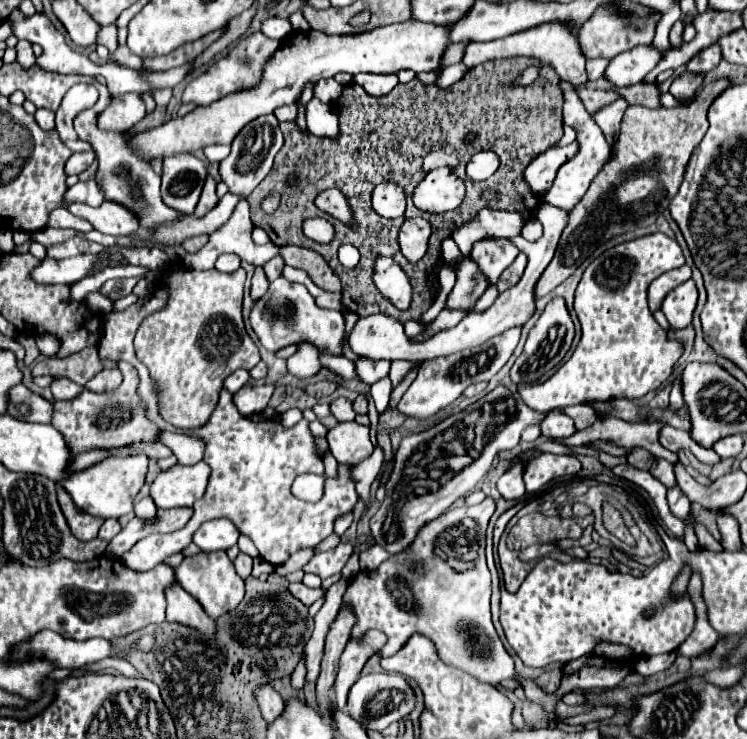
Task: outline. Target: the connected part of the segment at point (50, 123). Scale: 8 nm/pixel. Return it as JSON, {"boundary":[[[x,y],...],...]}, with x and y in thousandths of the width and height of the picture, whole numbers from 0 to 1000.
{"boundary":[[[50,149],[47,152],[47,162],[50,162],[55,176],[60,176],[60,179],[74,176],[74,154],[71,152],[66,152],[66,149]]]}

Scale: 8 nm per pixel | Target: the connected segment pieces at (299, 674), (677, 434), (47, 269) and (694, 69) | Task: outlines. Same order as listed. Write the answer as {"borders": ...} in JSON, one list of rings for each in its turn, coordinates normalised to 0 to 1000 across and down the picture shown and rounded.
{"borders":[[[[403,893],[395,904],[395,909],[390,912],[390,928],[392,928],[392,934],[403,934],[406,926],[408,926],[408,901],[406,901],[406,893]]],[[[892,574],[884,587],[882,587],[882,598],[888,606],[893,606],[893,609],[898,609],[898,612],[909,612],[909,609],[925,609],[930,617],[936,617],[938,622],[941,622],[941,617],[952,617],[952,622],[946,622],[946,625],[963,625],[963,617],[949,606],[938,606],[933,598],[928,598],[925,595],[925,590],[922,590],[922,585],[917,585],[917,582],[906,582],[906,579],[898,579],[894,574]]],[[[114,344],[90,352],[55,352],[52,363],[44,368],[44,376],[55,384],[100,384],[111,379],[130,355],[135,344]]],[[[954,60],[954,62],[944,65],[938,73],[933,73],[920,87],[920,97],[925,97],[925,100],[946,100],[954,92],[960,92],[963,84],[965,84],[965,62],[963,60]]]]}

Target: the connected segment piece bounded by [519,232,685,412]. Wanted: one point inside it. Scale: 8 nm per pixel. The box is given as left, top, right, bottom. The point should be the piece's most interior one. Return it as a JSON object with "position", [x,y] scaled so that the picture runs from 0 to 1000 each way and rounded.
{"position":[830,460]}

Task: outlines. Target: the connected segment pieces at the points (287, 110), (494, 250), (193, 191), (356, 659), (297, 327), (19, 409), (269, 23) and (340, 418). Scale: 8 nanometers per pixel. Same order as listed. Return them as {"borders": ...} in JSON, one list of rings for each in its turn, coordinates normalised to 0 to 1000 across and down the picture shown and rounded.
{"borders":[[[[384,141],[384,143],[376,143],[371,146],[371,152],[365,152],[371,157],[371,162],[382,165],[382,162],[395,162],[398,160],[398,143],[395,141]]],[[[649,322],[633,330],[631,349],[641,357],[647,371],[655,376],[655,384],[663,384],[671,368],[684,357],[684,327]]],[[[232,208],[218,217],[216,265],[224,279],[245,290],[258,290],[269,254],[274,249],[277,225],[258,208]]],[[[505,853],[489,855],[489,866],[467,866],[462,874],[456,893],[454,893],[454,909],[448,917],[448,950],[451,955],[465,955],[465,939],[467,931],[478,923],[489,896],[505,885],[515,871],[515,858]]],[[[373,373],[363,382],[360,395],[341,409],[336,422],[336,441],[360,476],[371,476],[384,465],[398,465],[403,460],[419,463],[427,474],[443,479],[456,479],[456,460],[462,452],[462,436],[456,422],[427,417],[406,384],[392,384]]],[[[23,520],[12,528],[9,560],[15,560],[23,568],[33,568],[33,571],[66,574],[68,560],[71,560],[71,547],[63,544],[60,539],[44,533],[31,520]]],[[[360,24],[360,27],[352,30],[349,43],[352,43],[357,51],[379,54],[379,51],[390,43],[390,32],[387,32],[387,27],[382,27],[382,24]]],[[[448,539],[443,547],[443,560],[451,566],[451,571],[465,571],[465,568],[475,568],[475,555],[473,555],[473,544],[465,539]]]]}

